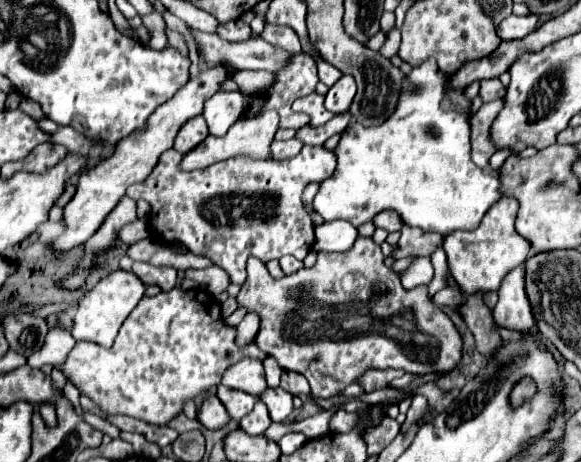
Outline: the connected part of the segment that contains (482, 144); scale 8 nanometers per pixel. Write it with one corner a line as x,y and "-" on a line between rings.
502,98
482,104
482,108
472,116
472,162
478,168
486,168
490,156
496,152
494,144
490,144
490,124
494,116
502,110

